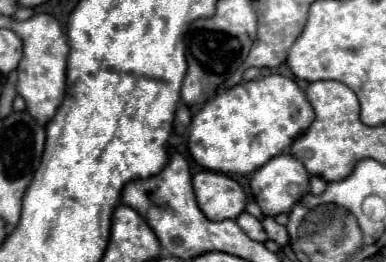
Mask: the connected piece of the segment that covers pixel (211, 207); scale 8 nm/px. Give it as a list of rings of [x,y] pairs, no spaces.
[[[202,170],[192,178],[192,184],[198,206],[208,220],[234,220],[246,208],[242,186],[226,174]]]

